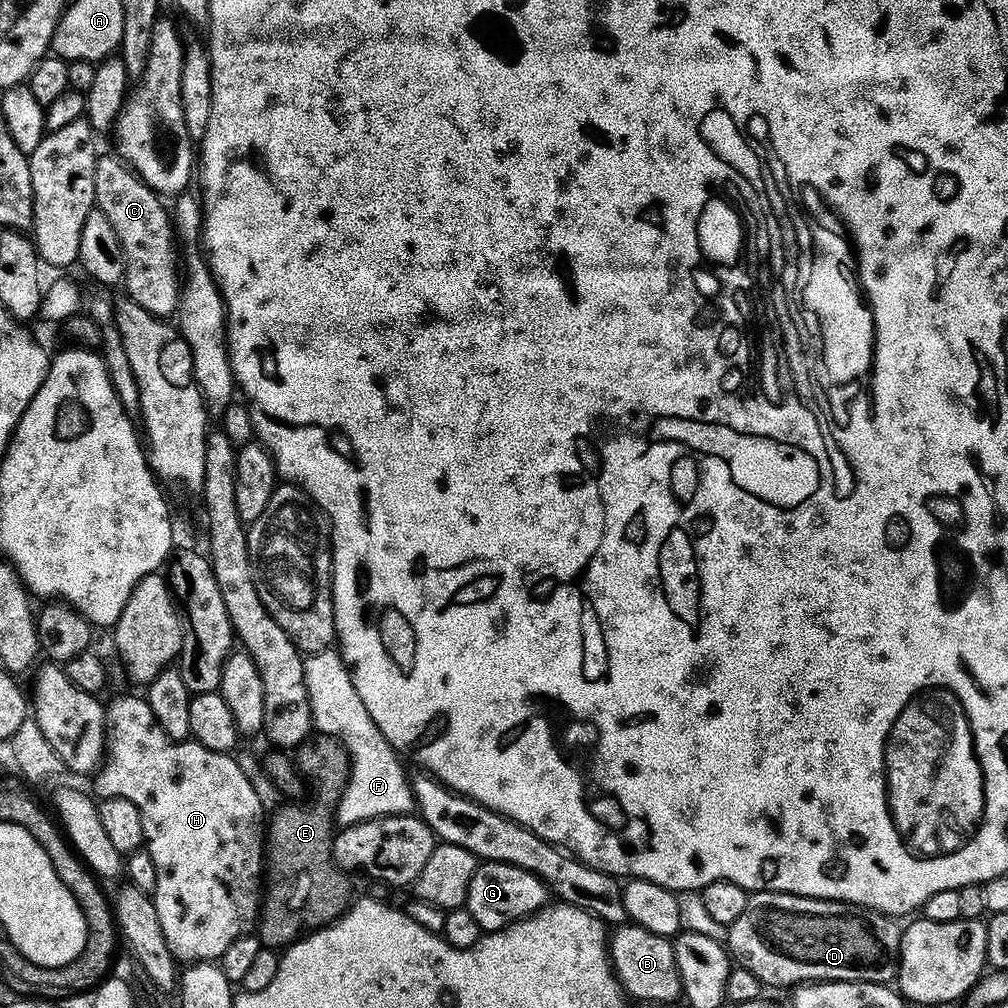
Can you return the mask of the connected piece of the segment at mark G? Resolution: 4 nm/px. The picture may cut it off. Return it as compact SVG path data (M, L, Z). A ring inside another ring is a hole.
M481 863L474 878L470 878L467 910L474 914L481 933L500 932L509 928L517 920L523 920L549 907L550 893L548 887L534 874L509 864Z

